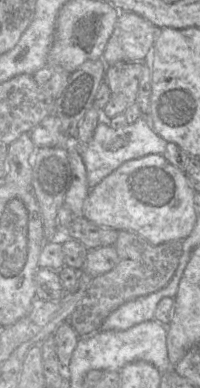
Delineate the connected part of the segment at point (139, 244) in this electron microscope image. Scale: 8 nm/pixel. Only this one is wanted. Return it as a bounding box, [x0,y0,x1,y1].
[68,230,182,337]

